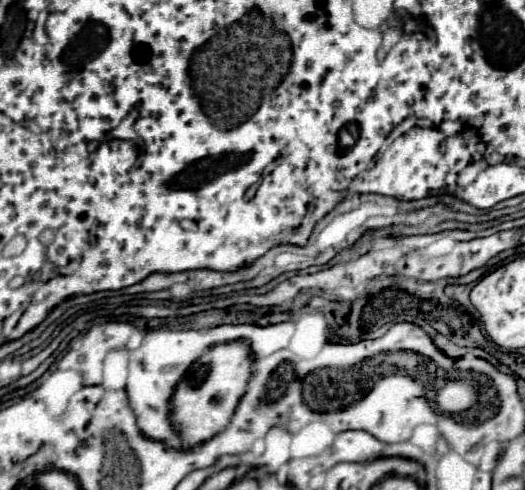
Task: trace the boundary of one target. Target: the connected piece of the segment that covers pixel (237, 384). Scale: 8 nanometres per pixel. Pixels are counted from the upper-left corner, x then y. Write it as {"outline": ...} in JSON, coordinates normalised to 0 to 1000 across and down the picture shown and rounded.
{"outline":[[[430,698],[396,710],[354,755],[354,763],[335,784],[331,804],[324,812],[324,857],[335,869],[339,886],[362,910],[370,910],[423,882],[434,869],[461,804],[469,800],[476,767],[480,767],[480,739],[476,739],[476,710],[469,702]]]}

